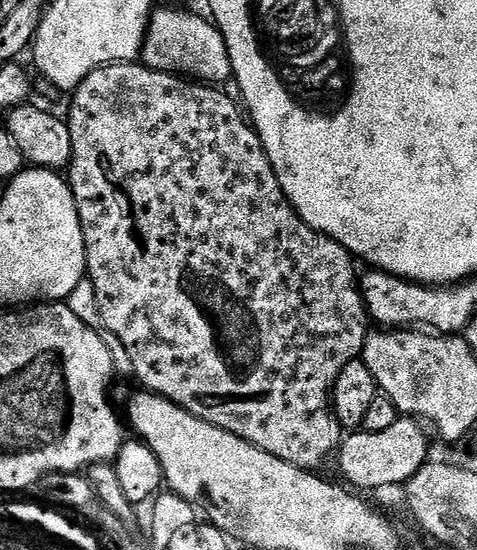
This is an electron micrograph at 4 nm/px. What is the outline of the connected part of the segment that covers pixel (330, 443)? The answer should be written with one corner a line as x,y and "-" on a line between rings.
125,62
123,64
107,64
105,68
94,70
80,85
71,93
72,105
66,111
70,139
74,142
74,154
70,165
70,183
72,193
78,206
78,214
84,230
84,241
86,242
86,258
88,259
87,279
91,280
96,291
96,308
98,309
98,320
105,324
114,335
120,339
122,347
128,351
128,360
136,371
136,376
141,380
143,387
150,392
156,392
159,396
165,396
167,400
186,409
190,414
266,450
266,454
274,454
274,458
282,458
282,462
290,462
290,466
303,468
305,470
320,470
324,463
329,463
330,457
339,449
342,439
340,423
336,421
336,413
332,411
332,387
336,384
338,374
342,374
342,366
357,359
363,353
364,340
370,331
370,317
368,309
364,306
364,297
360,294
358,283
357,265
354,263
352,253
346,251
338,242
334,242
328,236
315,232
309,224
294,210
294,206
286,198
282,186
278,182
278,174
266,154
260,135
256,133
255,127
246,119
241,105
231,100
230,97
216,86
209,86
203,82
193,82
183,76
177,76
170,72
159,72
148,67
143,62

